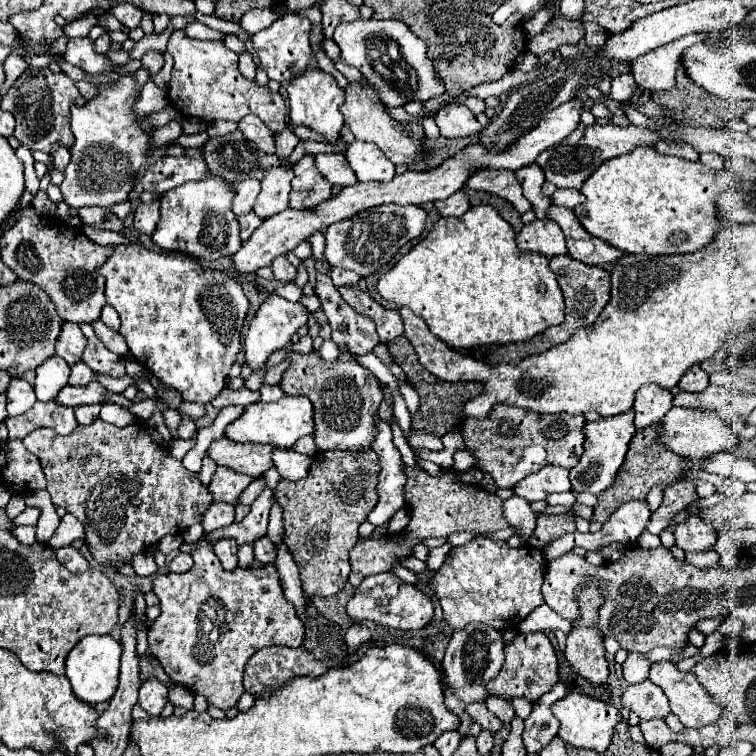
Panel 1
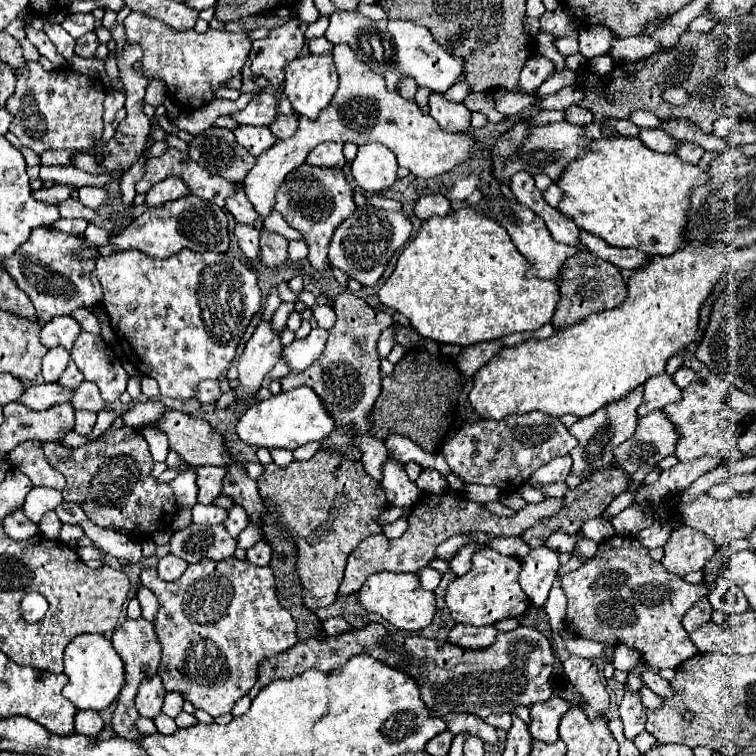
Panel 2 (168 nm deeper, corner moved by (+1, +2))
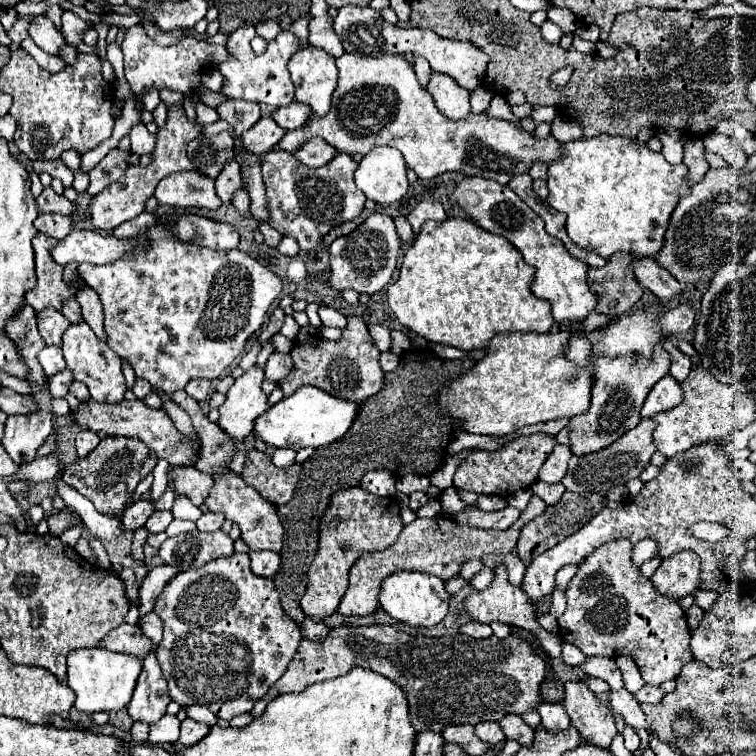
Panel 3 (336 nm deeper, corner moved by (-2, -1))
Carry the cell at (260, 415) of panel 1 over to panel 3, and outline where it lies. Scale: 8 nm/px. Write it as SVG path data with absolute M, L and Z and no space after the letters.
M302 386L292 396L268 408L254 424L254 434L274 448L292 448L296 452L306 446L320 448L342 438L348 432L348 428L358 416L358 408L360 406L356 402L334 398L332 394L322 392L314 386Z

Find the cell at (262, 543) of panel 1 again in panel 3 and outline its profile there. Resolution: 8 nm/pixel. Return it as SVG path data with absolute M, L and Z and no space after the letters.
M248 552L252 560L252 572L262 578L274 578L280 566L280 556L276 552Z

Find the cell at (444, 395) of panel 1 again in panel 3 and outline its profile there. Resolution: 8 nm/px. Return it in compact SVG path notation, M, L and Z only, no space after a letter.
M432 350L404 352L400 356L398 370L384 376L382 390L360 406L358 418L348 434L314 450L314 454L302 464L300 482L292 500L278 506L278 516L282 518L286 534L280 552L282 564L274 576L274 586L280 594L282 608L296 624L304 618L300 598L306 590L308 566L318 550L320 518L330 506L332 494L358 486L366 470L390 468L396 478L402 478L406 474L430 476L436 468L440 468L446 458L446 446L452 440L452 428L448 416L438 416L438 392L450 378L458 378L458 374L470 370L474 364L474 358L442 360Z

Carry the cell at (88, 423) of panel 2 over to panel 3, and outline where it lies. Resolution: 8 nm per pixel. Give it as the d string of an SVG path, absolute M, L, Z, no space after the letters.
M82 430L78 436L76 436L76 450L78 450L78 456L84 458L86 454L90 454L96 446L98 446L100 438L98 434L90 432L90 430Z

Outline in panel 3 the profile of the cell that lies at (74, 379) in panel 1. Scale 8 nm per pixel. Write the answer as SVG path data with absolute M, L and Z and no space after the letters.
M62 370L48 378L48 390L54 398L62 398L68 394L68 386L72 384L72 374L68 370Z

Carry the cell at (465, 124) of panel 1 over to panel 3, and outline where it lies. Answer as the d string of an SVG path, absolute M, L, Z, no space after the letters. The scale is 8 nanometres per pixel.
M432 70L426 90L434 96L438 110L442 110L442 114L446 114L448 118L458 120L470 114L470 92L458 86L448 74Z

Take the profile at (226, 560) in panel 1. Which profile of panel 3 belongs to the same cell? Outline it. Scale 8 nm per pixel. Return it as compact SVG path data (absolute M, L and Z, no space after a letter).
M194 530L188 534L168 538L158 550L158 556L164 560L164 564L176 566L178 570L186 570L186 568L200 568L206 562L230 556L232 552L234 542L222 530L218 532Z

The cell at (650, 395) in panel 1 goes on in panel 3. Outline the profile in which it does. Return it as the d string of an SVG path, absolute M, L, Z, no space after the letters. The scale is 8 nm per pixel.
M670 376L660 378L660 382L650 390L640 414L644 418L650 418L652 414L666 412L668 408L674 408L680 400L682 400L680 384L674 378L670 378Z

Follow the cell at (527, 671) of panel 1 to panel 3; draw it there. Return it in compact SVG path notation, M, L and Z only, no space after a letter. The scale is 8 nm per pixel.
M340 626L330 630L330 634L322 642L310 642L302 640L300 648L294 656L294 660L288 664L288 670L276 684L268 690L264 698L260 698L252 712L254 718L264 714L264 708L268 702L272 702L276 696L286 694L286 692L302 692L306 686L322 680L332 680L338 676L348 674L352 668L362 666L368 670L374 670L382 674L384 678L390 678L396 682L408 700L408 712L410 712L410 722L416 732L432 730L432 732L442 732L448 724L478 724L478 722L498 722L506 714L524 714L530 712L538 706L540 702L540 682L546 676L546 664L538 656L538 652L532 648L528 640L522 640L518 636L508 636L504 640L490 636L486 640L474 640L464 634L454 634L454 636L440 636L440 638L430 638L430 636L412 636L402 632L398 626Z

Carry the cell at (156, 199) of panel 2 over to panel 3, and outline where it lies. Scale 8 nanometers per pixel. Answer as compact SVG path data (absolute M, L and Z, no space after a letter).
M198 170L176 172L162 178L156 186L154 196L160 204L168 204L172 208L208 208L216 210L222 206L218 194L214 190L214 180Z

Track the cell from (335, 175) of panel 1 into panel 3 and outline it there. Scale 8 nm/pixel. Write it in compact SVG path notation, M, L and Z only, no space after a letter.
M310 138L310 142L304 142L296 152L294 156L310 166L310 168L318 168L326 162L330 162L334 156L336 156L336 150L330 148L330 144L324 140L324 138Z

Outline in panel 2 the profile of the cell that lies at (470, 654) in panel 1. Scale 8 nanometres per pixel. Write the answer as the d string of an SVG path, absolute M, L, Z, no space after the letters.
M455 625L449 633L449 643L455 643L463 649L487 649L495 643L497 629L489 627L475 627L475 625Z

